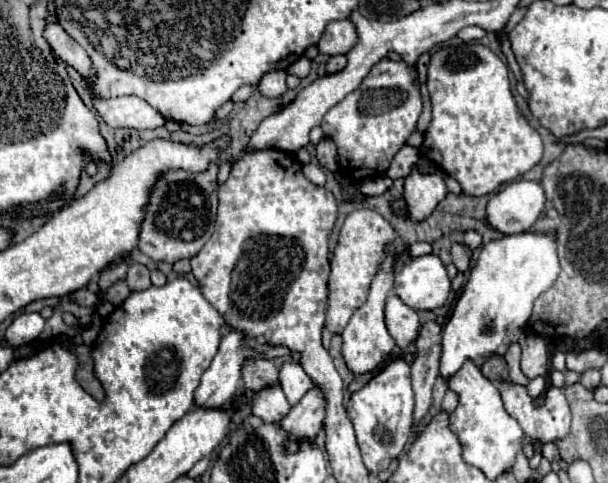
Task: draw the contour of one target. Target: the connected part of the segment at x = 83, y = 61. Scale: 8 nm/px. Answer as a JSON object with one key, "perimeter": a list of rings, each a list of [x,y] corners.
{"perimeter":[[[48,22],[46,30],[44,30],[44,38],[48,40],[50,48],[54,50],[54,54],[58,58],[62,58],[66,64],[70,64],[78,74],[82,74],[84,78],[92,80],[94,78],[94,68],[90,66],[90,58],[86,54],[86,50],[82,50],[82,46],[78,46],[64,30],[60,24],[56,22]]]}

